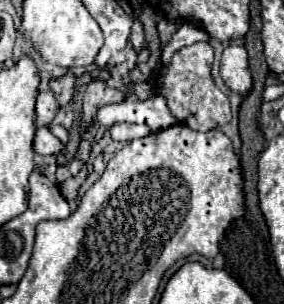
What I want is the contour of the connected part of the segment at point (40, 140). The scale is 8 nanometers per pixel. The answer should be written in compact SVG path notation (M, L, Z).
M39 127L35 133L35 141L33 141L33 149L39 155L59 155L63 151L63 143L59 143L59 139L55 139L55 135L47 129L47 127Z

